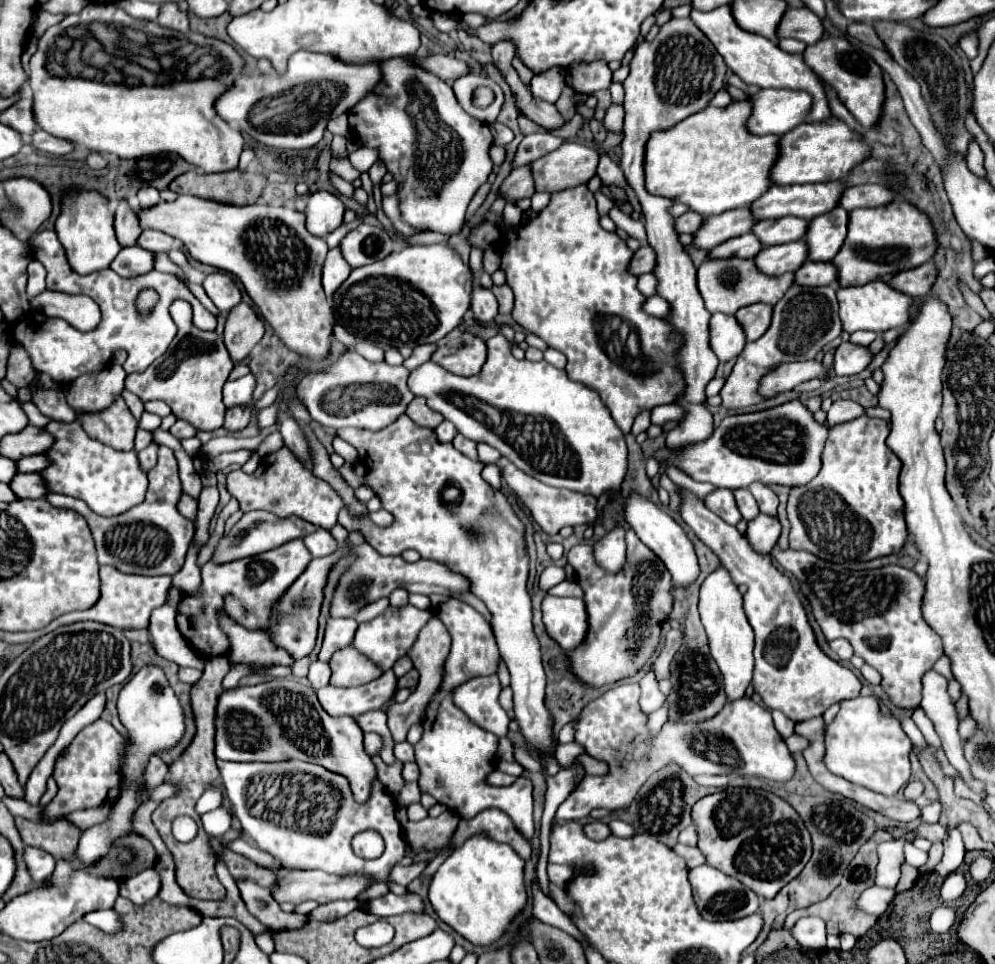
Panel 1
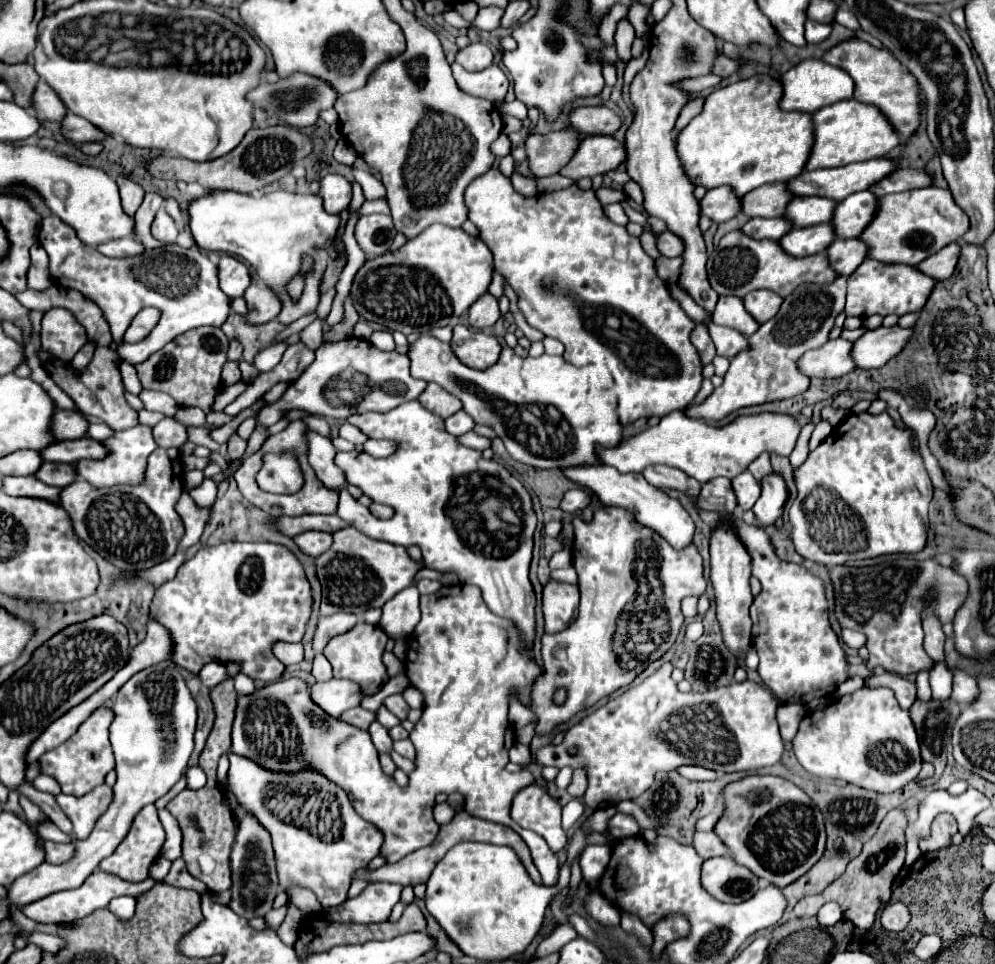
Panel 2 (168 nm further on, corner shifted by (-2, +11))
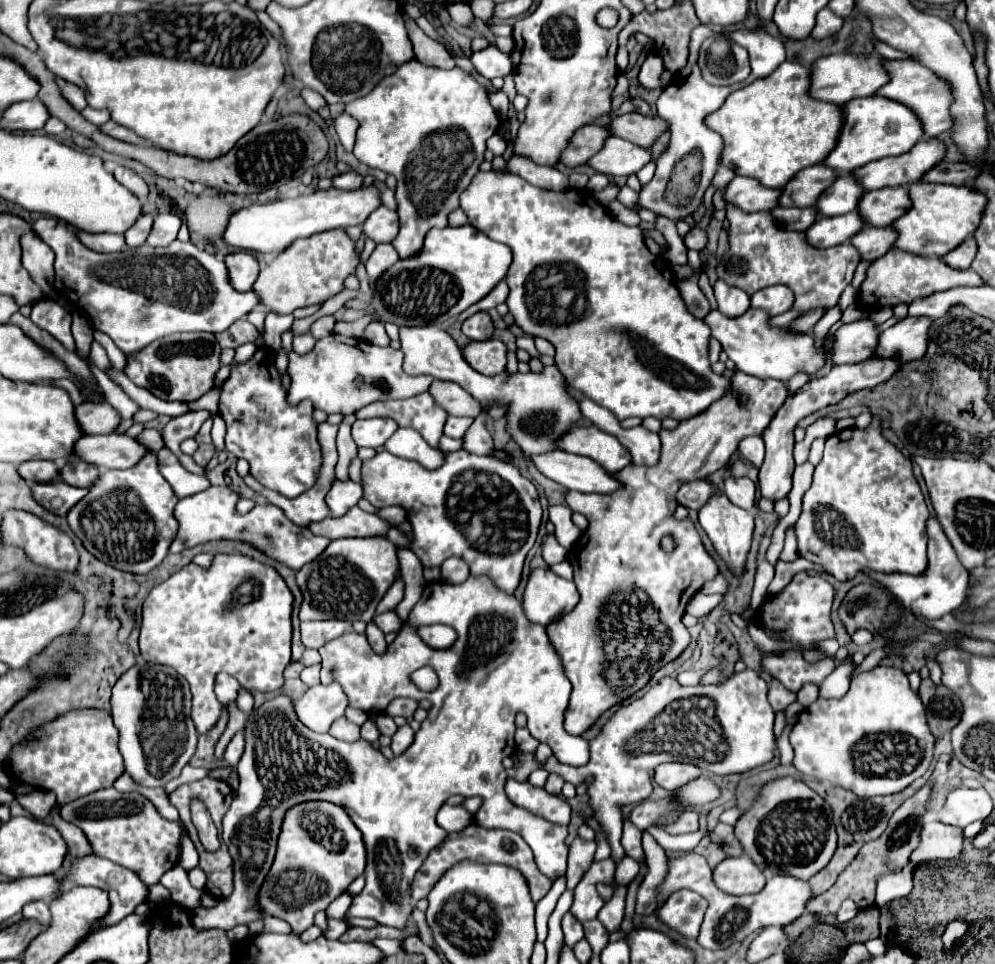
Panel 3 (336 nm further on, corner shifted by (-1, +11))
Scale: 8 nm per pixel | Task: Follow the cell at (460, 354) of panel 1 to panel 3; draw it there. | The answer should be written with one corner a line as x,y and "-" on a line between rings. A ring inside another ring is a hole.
501,340
469,342
463,350
465,360
485,376
497,376
507,366
507,346

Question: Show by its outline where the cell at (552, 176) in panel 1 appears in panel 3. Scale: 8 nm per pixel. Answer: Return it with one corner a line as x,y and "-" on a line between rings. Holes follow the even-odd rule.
611,136
603,150
595,154
587,164
601,174
607,176
631,176
637,174
645,164
649,164
653,152
647,148
639,148
633,142
627,142
619,136
-
617,170
617,172
613,172

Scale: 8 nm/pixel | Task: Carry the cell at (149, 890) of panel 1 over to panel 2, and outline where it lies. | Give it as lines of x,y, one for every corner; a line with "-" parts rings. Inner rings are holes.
158,858
156,862
152,862
152,870
148,872
148,878
152,878
152,880
164,880
168,870
170,870
170,860

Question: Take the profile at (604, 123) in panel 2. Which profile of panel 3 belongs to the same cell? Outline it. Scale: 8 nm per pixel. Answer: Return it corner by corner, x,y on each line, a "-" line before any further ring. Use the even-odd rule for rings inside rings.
633,112
633,114
617,116
607,128
615,136
621,136
637,146
649,148
669,128
669,122
659,116
643,116
643,114

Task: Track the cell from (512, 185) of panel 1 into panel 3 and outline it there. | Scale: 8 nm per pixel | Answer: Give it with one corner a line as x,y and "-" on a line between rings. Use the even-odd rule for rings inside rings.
589,124
589,126
579,128
575,132
575,136
571,138
571,144
567,146
567,150
561,154
561,164
569,166
569,168
587,164
589,158
595,156
603,148
603,144
609,136
611,136
611,132
603,126

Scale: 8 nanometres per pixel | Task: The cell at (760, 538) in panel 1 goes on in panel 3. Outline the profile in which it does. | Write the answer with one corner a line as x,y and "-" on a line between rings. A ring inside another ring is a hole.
871,356
859,364
833,366
827,376
813,378
805,386
801,386
797,392
789,394
787,400
783,402
783,406
773,416
773,420
769,422
769,426
763,430
763,440
765,440
765,448
767,448
765,462
763,462
761,472
759,472
759,486
761,486
763,498
781,500
791,490
791,476
793,476
793,468
795,468
795,462
793,462
793,444
795,444
793,430
801,418
809,416
809,414
825,408
825,406
841,402
851,392
857,392
863,388
875,388
883,382
887,382
895,374
895,370
899,370
899,366
901,366
901,362
897,358
875,358
875,356

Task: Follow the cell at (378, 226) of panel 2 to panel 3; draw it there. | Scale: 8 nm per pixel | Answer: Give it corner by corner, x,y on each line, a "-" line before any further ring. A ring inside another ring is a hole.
387,206
377,208
363,224
363,232
367,238
373,238
379,242
391,242
397,236
399,230
399,216
395,210
389,210

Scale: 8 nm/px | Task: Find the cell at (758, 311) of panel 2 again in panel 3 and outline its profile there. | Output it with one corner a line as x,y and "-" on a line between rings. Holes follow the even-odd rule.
777,284
777,286
769,286
769,288
763,288
763,290
755,292
751,296
751,306
753,308
763,308
771,316
777,316
777,314
783,314
783,312
791,310
793,300
795,298
791,294
791,288
783,286
783,284

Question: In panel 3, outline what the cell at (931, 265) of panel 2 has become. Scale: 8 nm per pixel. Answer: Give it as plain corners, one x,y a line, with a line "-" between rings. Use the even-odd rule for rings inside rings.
967,238
957,250
949,252
943,260
945,260
951,268
967,270
967,268
971,266
971,262
975,260
975,254
977,254
977,242
975,242
975,238

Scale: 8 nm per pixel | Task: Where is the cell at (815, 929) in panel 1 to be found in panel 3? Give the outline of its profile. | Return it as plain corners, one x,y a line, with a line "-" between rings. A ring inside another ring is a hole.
847,900
847,902
841,906
841,910
837,912
837,920
839,920
839,922
847,922
847,920
855,918
857,912
859,912
859,906
857,906
853,900

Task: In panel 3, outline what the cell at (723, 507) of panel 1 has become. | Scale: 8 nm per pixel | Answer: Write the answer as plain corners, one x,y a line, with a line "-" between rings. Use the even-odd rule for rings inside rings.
707,480
683,482
683,486
679,488
679,494
677,494
677,504
699,510
703,506
703,502
707,502
711,498
711,494
715,494
715,492
719,492
719,490
715,488
715,484
711,484

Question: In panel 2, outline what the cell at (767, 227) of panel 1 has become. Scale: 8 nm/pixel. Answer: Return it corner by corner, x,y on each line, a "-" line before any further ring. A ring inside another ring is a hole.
792,198
786,206
786,218
794,228
808,228
832,220
836,202
826,198

